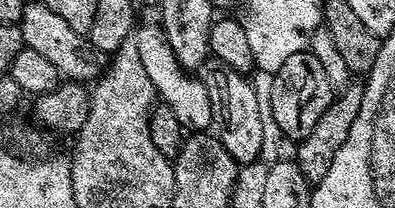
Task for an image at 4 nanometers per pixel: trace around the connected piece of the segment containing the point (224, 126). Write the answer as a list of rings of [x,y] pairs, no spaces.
[[[222,63],[212,66],[204,68],[206,71],[205,75],[203,74],[203,82],[207,89],[207,97],[211,97],[215,134],[221,140],[223,149],[231,153],[231,157],[238,165],[253,163],[259,159],[260,151],[263,149],[262,122],[259,117],[255,89],[252,82],[242,72]]]

